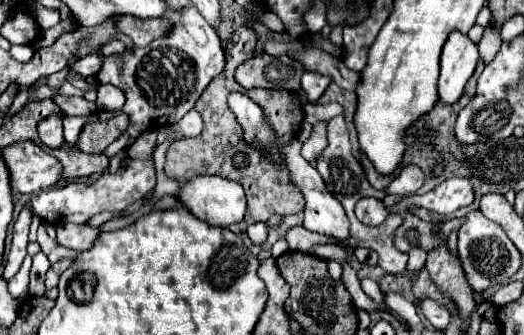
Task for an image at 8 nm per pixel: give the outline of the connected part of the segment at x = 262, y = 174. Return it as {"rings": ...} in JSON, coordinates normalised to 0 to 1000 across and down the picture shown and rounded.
{"rings":[[[466,72],[435,119],[435,137],[427,149],[431,203],[424,215],[424,233],[420,227],[408,233],[374,304],[374,328],[382,334],[389,358],[389,388],[374,412],[351,412],[344,424],[328,424],[317,454],[317,501],[313,501],[317,525],[340,543],[363,537],[366,525],[378,525],[378,519],[412,519],[412,525],[458,543],[473,591],[473,627],[469,627],[466,657],[454,675],[443,675],[443,687],[458,699],[466,716],[469,716],[466,681],[471,675],[500,663],[500,657],[515,657],[519,639],[550,645],[550,639],[565,639],[580,627],[580,585],[569,567],[569,555],[561,555],[561,543],[553,537],[553,519],[546,513],[546,501],[531,490],[515,490],[515,478],[500,466],[504,454],[496,442],[485,442],[466,418],[462,376],[454,370],[450,346],[439,334],[435,304],[431,304],[439,275],[466,269],[458,251],[450,251],[447,209],[454,191],[485,167],[485,149],[489,149],[489,96],[485,84],[469,84]]]}

